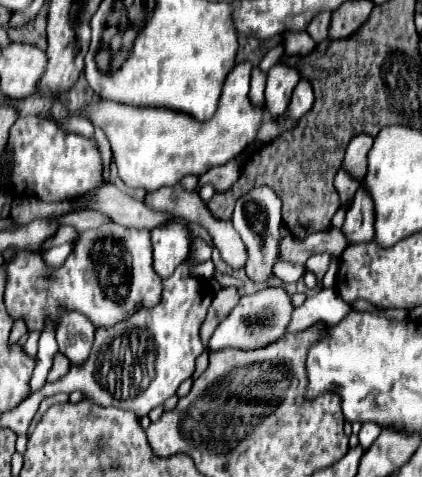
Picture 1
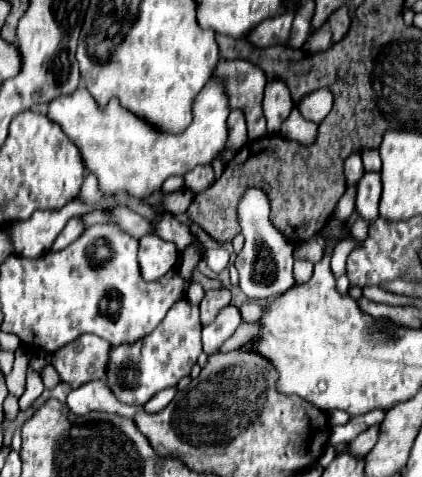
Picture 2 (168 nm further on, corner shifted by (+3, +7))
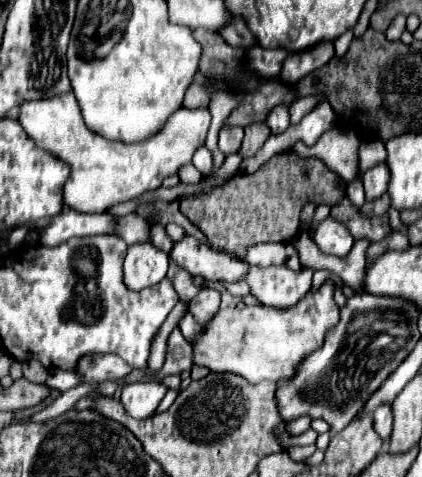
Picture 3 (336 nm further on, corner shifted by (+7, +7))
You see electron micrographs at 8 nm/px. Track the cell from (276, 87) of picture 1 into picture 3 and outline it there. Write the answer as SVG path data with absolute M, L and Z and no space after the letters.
M275 106L267 118L265 118L265 124L271 128L273 134L281 134L289 128L289 110L287 106Z

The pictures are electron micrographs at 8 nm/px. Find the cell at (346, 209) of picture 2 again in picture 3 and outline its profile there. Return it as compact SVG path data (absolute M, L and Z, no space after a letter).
M355 178L353 182L347 184L347 198L359 208L361 204L365 204L365 196L363 196L363 184L359 178Z

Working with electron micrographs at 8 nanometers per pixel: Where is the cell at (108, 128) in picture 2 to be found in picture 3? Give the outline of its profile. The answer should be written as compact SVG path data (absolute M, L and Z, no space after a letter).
M73 92L25 102L21 106L19 122L27 136L41 148L53 152L71 166L71 176L63 194L65 204L77 212L105 212L117 202L127 202L141 196L145 190L159 188L167 176L177 174L181 166L189 164L193 152L205 144L211 112L209 108L179 108L165 128L151 138L151 144L125 144L91 132L83 122Z

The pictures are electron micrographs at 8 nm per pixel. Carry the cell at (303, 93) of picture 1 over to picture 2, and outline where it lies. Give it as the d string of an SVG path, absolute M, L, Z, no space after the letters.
M321 88L303 98L303 102L299 104L299 112L303 114L303 118L313 120L315 124L321 124L325 120L325 116L329 114L331 106L333 106L333 94L325 88Z

